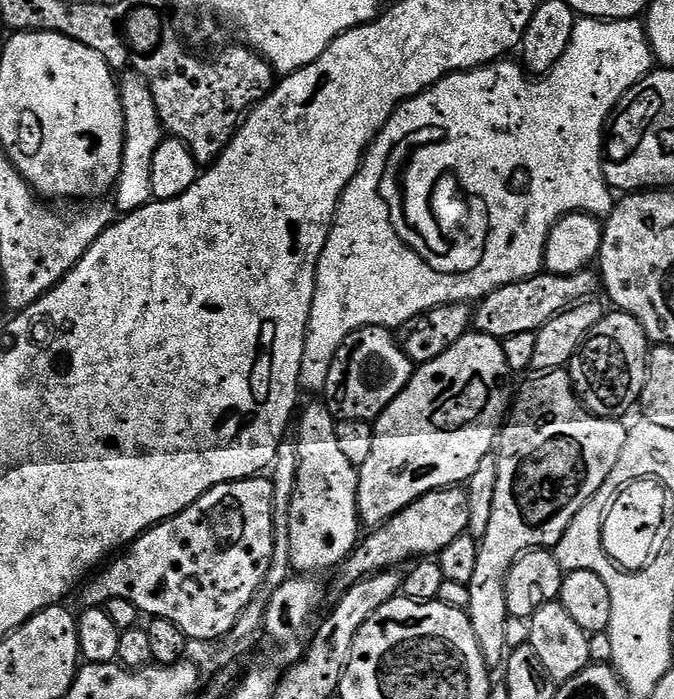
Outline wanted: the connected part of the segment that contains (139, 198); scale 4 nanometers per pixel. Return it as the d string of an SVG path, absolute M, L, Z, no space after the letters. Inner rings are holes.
M131 79L119 85L120 101L124 111L124 149L120 176L116 179L114 189L114 203L117 213L120 214L133 212L152 203L154 197L150 186L150 162L154 158L154 150L158 150L161 140L166 136L164 129L160 127L158 110L151 90L143 80Z

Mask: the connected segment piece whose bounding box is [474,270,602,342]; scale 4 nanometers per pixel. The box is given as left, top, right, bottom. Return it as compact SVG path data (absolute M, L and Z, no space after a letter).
M585 270L575 272L569 276L553 276L551 274L537 274L527 276L513 284L502 286L494 290L490 295L479 301L474 308L474 328L481 336L492 336L498 341L510 338L510 334L526 334L527 332L539 332L542 326L546 326L558 314L562 314L567 308L574 308L578 304L591 301L597 291L601 291L602 281L595 271Z

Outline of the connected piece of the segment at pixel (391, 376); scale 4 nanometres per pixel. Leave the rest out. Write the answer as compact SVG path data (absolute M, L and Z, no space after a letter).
M383 326L359 328L352 332L342 342L342 346L336 351L336 357L330 366L330 378L326 378L326 386L322 393L323 403L327 404L330 414L341 420L367 420L374 422L402 394L404 387L410 382L414 365L412 359L400 349L400 341L389 329Z

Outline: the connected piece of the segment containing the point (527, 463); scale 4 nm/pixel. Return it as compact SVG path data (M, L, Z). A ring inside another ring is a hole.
M565 369L545 372L532 379L536 380L530 381L521 392L519 389L515 393L510 411L498 433L498 482L490 524L485 536L478 540L478 567L474 569L474 578L470 578L467 585L470 604L466 611L472 619L484 661L492 670L499 669L505 663L509 651L506 642L509 615L504 580L512 563L521 552L555 549L556 543L566 534L570 522L574 522L578 510L582 510L582 506L586 506L586 502L590 502L598 490L602 490L606 478L610 478L610 470L618 466L618 457L622 455L622 446L626 446L628 437L628 428L620 425L623 423L619 419L596 416L581 404L572 386L572 377Z

